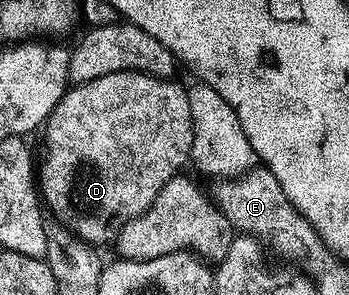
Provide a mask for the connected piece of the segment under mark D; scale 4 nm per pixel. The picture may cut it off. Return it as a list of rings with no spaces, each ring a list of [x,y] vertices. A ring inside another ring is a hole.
[[[121,70],[112,72],[108,76],[100,76],[91,82],[80,82],[71,85],[66,93],[56,104],[56,108],[51,112],[50,117],[44,123],[46,130],[46,159],[40,162],[40,194],[45,205],[71,230],[71,235],[77,236],[87,244],[94,242],[113,243],[117,239],[120,228],[136,216],[140,216],[156,200],[160,188],[168,184],[179,173],[182,165],[190,162],[190,149],[192,148],[192,136],[194,135],[194,125],[192,124],[192,112],[188,104],[186,95],[187,87],[177,86],[170,78],[157,78],[151,74],[140,74],[136,70]]]

